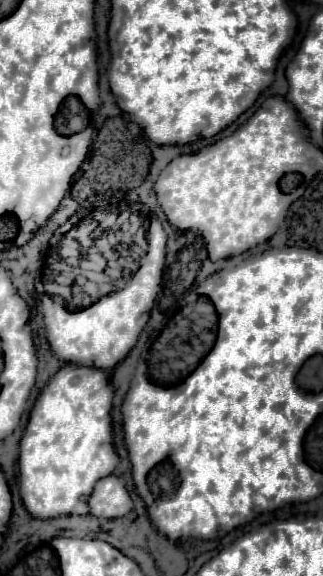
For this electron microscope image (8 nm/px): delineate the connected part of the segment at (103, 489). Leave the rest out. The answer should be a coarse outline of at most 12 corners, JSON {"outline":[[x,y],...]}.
{"outline":[[122,478],[96,484],[88,504],[96,518],[120,518],[134,506]]}

